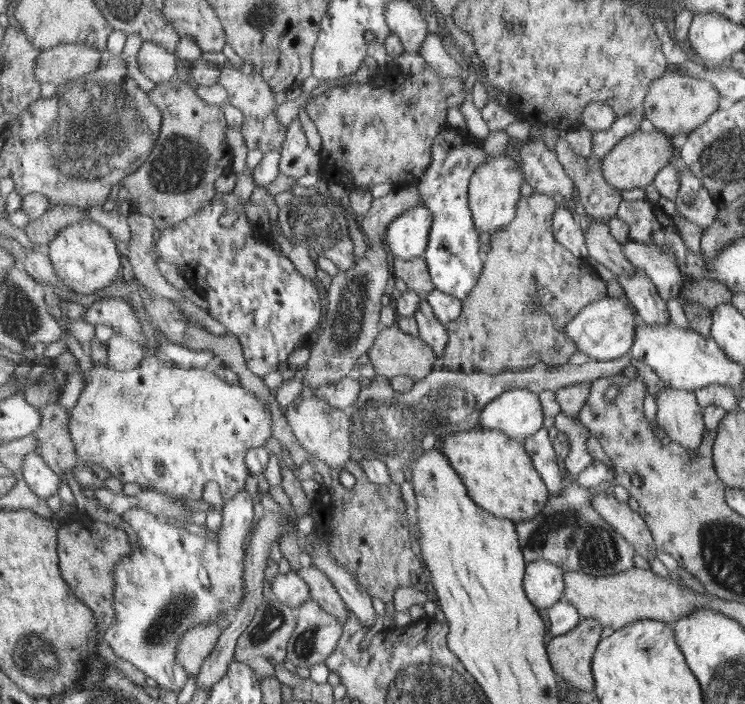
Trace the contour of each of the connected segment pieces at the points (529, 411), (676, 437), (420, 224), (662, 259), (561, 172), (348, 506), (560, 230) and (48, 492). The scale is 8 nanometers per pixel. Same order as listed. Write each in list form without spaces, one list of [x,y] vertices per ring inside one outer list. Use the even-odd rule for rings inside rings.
[[[514,388],[495,398],[481,413],[479,427],[500,430],[525,440],[543,428],[545,411],[539,394],[527,388]]]
[[[664,385],[662,392],[657,393],[657,412],[655,421],[659,424],[673,442],[678,442],[688,452],[694,452],[702,443],[704,422],[702,410],[697,406],[695,396],[691,391],[676,389],[670,385]]]
[[[424,204],[404,212],[387,231],[391,257],[405,261],[424,257],[433,225],[434,212]]]
[[[633,240],[622,247],[627,260],[631,260],[631,264],[644,271],[653,280],[660,296],[665,301],[678,297],[686,279],[681,277],[677,260],[673,257],[670,248]]]
[[[543,139],[525,142],[517,159],[534,192],[552,195],[562,202],[571,198],[575,181],[565,170],[556,151],[549,150]]]
[[[350,460],[344,469],[356,479],[351,488],[345,488],[341,482],[337,488],[337,480],[333,478],[333,474],[337,474],[337,467],[325,463],[325,470],[331,476],[323,476],[310,511],[316,522],[316,532],[311,535],[316,536],[318,546],[327,544],[336,559],[361,581],[370,595],[383,603],[393,602],[395,591],[401,587],[414,586],[425,591],[427,582],[431,582],[431,572],[418,559],[420,553],[409,528],[407,502],[401,486],[392,481],[386,485],[371,481],[364,467],[355,460]],[[413,573],[417,581],[411,578]]]
[[[563,203],[558,207],[554,216],[554,235],[575,257],[590,260],[586,236],[581,230],[578,218],[574,213],[570,213]]]
[[[37,451],[25,456],[22,476],[30,489],[45,500],[57,495],[61,482],[65,481],[64,477],[57,474]]]

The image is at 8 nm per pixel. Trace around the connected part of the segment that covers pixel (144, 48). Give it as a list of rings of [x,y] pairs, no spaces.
[[[150,40],[143,41],[137,55],[138,69],[156,85],[178,76],[177,58],[166,47]]]

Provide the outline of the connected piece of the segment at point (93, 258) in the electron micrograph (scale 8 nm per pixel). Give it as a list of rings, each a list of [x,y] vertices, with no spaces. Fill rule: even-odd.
[[[83,219],[60,230],[49,243],[47,252],[61,282],[69,291],[80,295],[103,290],[117,280],[121,270],[121,254],[111,232],[91,219]]]

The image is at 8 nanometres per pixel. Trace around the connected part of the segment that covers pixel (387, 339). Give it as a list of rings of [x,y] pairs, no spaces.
[[[398,324],[381,330],[369,352],[369,358],[376,374],[385,376],[390,380],[396,377],[409,376],[416,382],[427,378],[432,372],[442,367],[441,359],[438,358],[438,354],[431,346],[419,337],[401,331]]]

